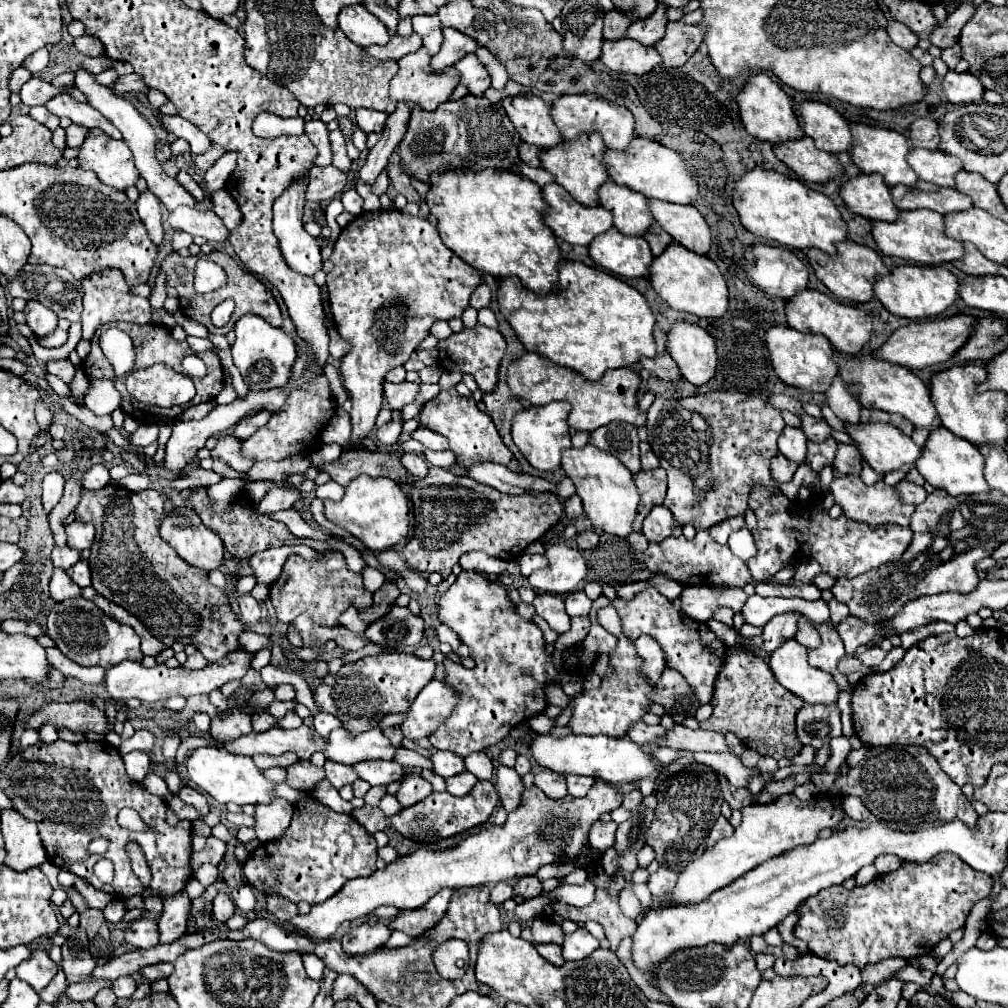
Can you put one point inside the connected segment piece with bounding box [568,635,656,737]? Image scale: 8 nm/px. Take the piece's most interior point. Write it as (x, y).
(623, 698)

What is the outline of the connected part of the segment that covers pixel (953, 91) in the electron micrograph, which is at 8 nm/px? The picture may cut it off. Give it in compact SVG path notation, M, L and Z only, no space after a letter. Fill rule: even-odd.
M948 71L942 79L942 95L948 103L978 103L982 99L984 87L970 73Z

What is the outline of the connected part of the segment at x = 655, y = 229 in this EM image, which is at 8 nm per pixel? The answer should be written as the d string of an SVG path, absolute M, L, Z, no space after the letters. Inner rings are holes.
M654 223L648 231L646 231L646 235L644 235L644 239L650 243L650 249L652 249L652 253L654 253L654 257L658 257L658 255L662 255L664 253L664 249L674 241L658 223Z

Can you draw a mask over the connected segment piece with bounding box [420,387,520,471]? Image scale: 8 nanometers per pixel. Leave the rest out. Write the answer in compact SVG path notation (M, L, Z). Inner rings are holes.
M456 387L444 389L434 399L430 399L424 405L424 409L420 413L420 419L422 419L424 427L444 435L450 441L450 451L456 453L458 465L462 469L466 469L466 467L470 467L470 465L474 465L478 461L494 461L494 463L502 463L502 465L510 467L512 471L520 471L518 461L514 459L510 449L502 443L502 439L500 439L490 415L482 413L476 407L476 401L472 397L458 395Z

